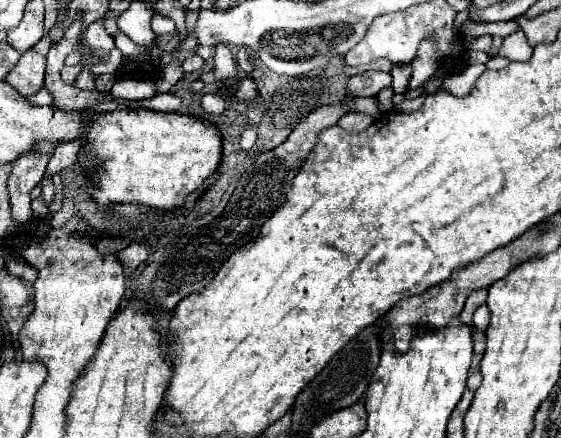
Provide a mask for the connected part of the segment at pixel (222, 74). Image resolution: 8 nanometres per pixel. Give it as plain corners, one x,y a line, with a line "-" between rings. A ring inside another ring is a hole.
217,45
215,47
215,69
208,73
208,75
200,75
199,79
204,83
213,84
217,81
225,81
226,79
233,79
237,77
237,63
229,51
229,45

